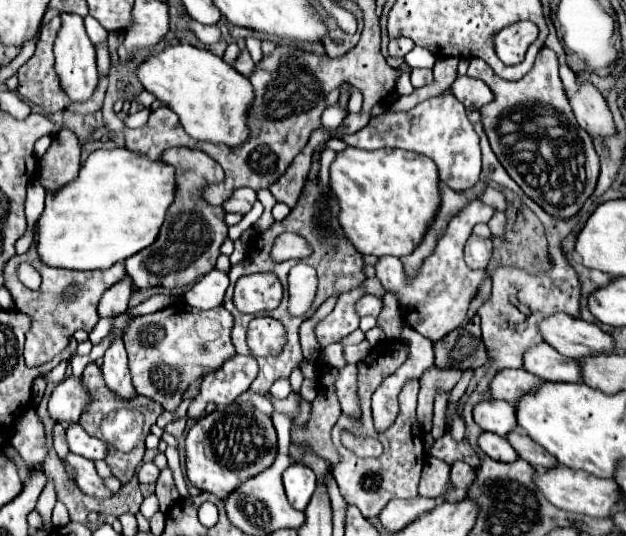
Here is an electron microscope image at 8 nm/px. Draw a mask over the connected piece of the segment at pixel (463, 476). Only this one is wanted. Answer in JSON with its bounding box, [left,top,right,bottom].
[447,462,475,501]

